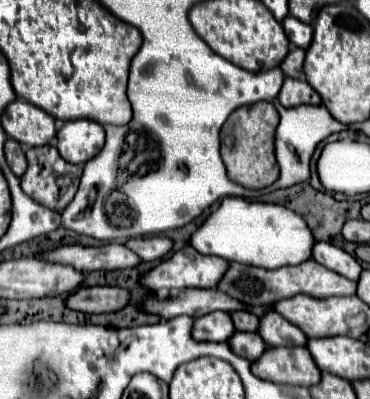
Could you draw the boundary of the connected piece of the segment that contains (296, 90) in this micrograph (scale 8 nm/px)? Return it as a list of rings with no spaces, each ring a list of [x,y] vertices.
[[[285,78],[283,88],[279,92],[279,102],[283,106],[299,106],[299,104],[321,104],[321,96],[305,82],[295,78]]]

